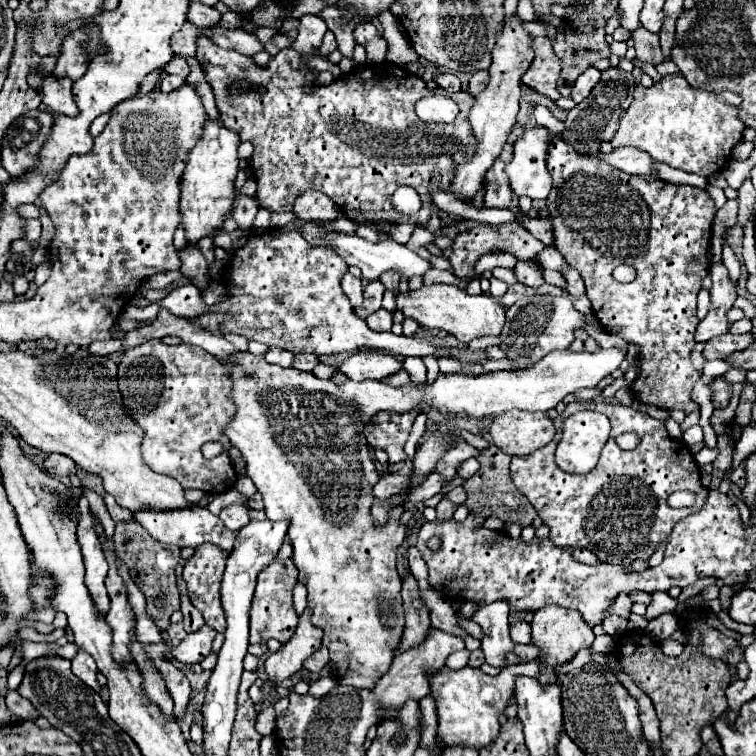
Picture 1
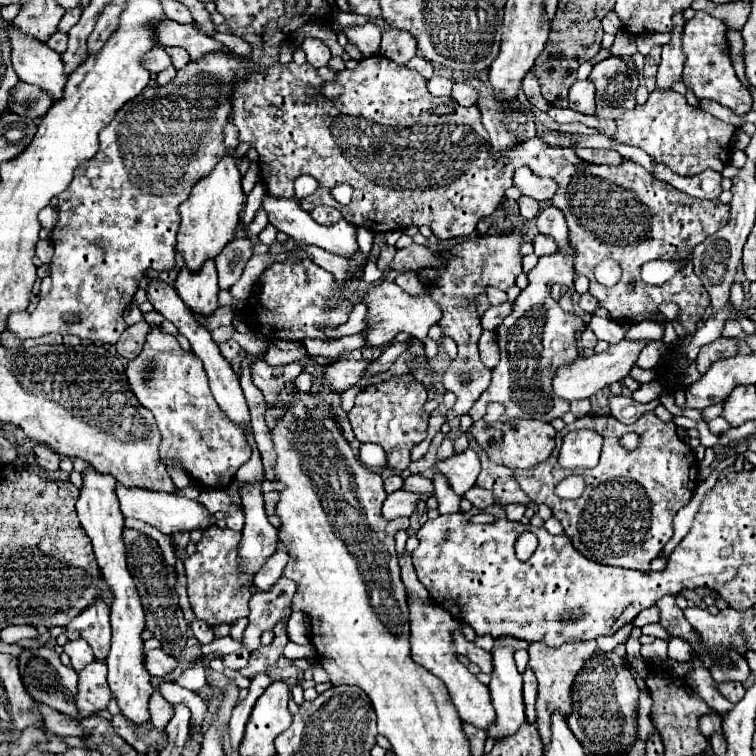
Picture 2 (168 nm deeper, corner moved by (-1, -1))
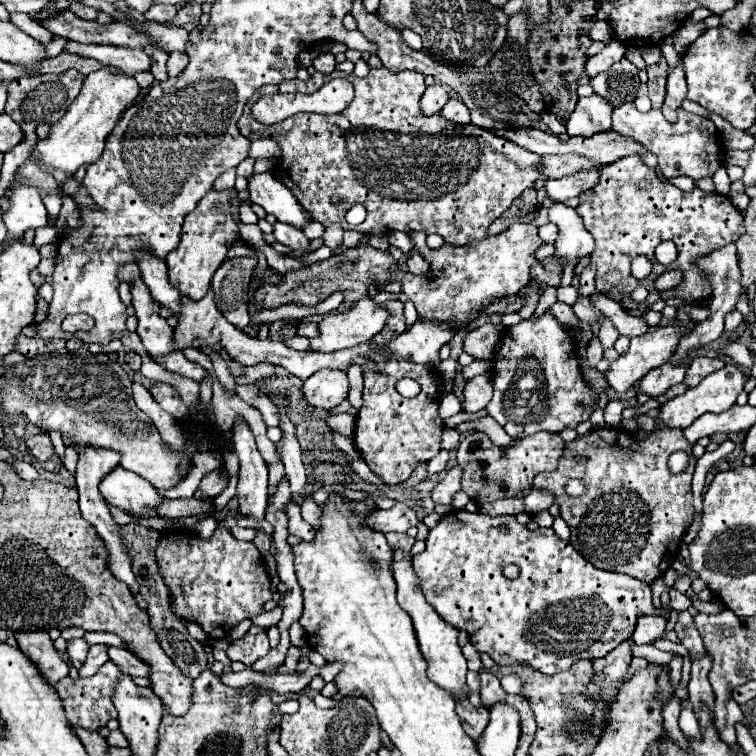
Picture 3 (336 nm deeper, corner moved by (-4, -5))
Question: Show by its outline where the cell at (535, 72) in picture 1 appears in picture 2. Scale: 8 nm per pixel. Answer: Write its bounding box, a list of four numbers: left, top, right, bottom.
[523,71,551,111]

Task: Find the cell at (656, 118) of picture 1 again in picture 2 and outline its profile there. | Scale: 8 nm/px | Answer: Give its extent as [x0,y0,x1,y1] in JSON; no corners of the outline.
[615,89,735,175]

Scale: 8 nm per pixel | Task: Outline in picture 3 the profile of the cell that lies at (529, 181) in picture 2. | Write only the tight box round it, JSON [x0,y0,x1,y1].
[546,171,598,201]

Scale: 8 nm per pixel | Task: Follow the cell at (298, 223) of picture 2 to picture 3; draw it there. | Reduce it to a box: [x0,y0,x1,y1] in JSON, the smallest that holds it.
[248,171,308,229]

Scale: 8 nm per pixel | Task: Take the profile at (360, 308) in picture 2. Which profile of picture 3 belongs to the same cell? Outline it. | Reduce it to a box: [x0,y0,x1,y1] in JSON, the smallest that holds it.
[296,321,318,337]

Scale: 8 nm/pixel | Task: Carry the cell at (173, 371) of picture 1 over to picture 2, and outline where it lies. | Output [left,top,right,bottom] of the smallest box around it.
[125,327,251,489]

